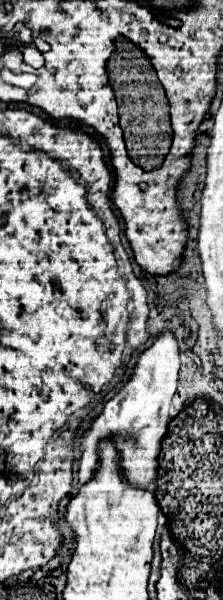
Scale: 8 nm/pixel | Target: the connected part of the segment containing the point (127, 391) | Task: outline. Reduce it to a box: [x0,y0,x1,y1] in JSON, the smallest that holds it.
[78,330,180,488]

